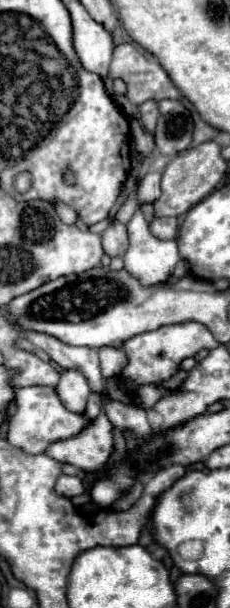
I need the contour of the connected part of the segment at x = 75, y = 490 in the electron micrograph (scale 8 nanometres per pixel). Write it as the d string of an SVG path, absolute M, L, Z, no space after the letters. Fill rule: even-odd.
M61 475L57 479L57 485L55 485L55 491L57 495L63 495L63 497L77 497L81 495L85 489L83 489L83 483L79 477L71 477L71 475Z

